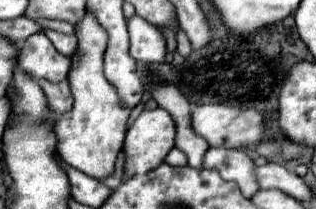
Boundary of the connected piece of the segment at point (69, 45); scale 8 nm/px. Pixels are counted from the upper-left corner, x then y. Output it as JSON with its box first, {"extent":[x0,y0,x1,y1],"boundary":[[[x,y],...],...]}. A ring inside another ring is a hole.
{"extent":[42,29,78,57],"boundary":[[[44,29],[42,33],[48,35],[48,39],[54,43],[54,47],[56,47],[62,55],[66,55],[66,57],[74,55],[74,51],[76,51],[76,47],[78,47],[78,39],[76,39],[74,35],[64,35],[64,33],[58,33],[58,31],[52,31],[52,29]]]}

